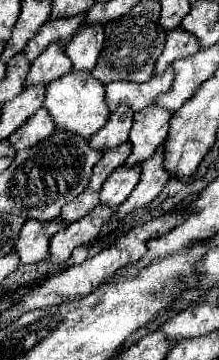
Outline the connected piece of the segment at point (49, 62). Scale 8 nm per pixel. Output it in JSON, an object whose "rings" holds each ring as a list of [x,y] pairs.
{"rings":[[[54,43],[54,47],[46,47],[46,51],[42,51],[42,55],[32,63],[26,77],[26,87],[48,85],[50,81],[70,71],[72,71],[70,59],[66,59],[62,43]]]}

